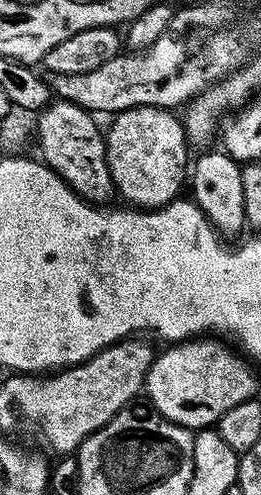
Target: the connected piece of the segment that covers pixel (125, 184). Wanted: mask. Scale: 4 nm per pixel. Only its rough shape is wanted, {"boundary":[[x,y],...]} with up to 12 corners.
{"boundary":[[129,108],[104,135],[117,195],[143,210],[188,180],[181,119]]}

